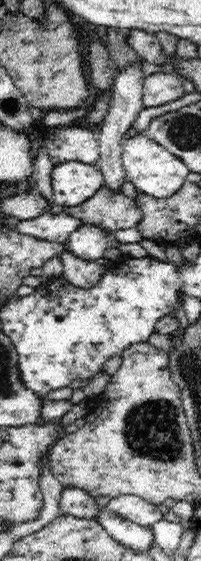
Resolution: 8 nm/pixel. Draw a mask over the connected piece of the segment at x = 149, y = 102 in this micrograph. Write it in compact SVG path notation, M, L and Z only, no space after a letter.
M154 73L145 77L142 93L144 108L166 105L185 94L180 76L170 73Z

